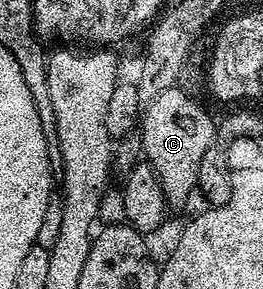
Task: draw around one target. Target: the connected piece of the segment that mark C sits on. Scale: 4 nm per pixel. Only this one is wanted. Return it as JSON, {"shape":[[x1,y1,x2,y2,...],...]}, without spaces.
{"shape":[[176,85,162,91,146,104,141,115,141,151,146,162,150,163,151,168,157,173,161,189,172,208,181,206,190,197,191,190,195,191,198,188,198,170,201,169,201,161,206,150,214,140,217,126,216,120,211,120,210,113,201,104,194,103,181,88,182,86]]}

